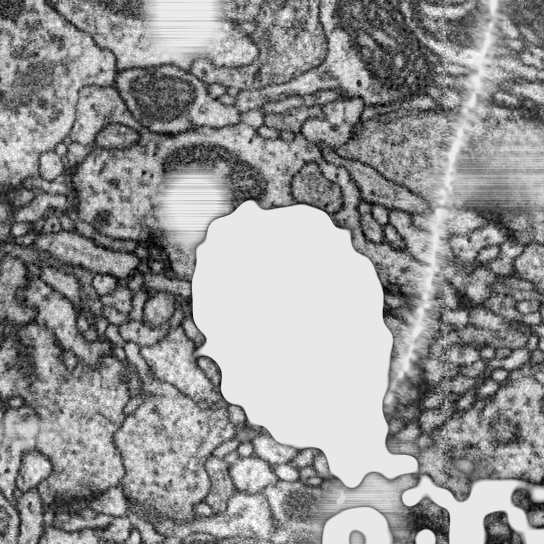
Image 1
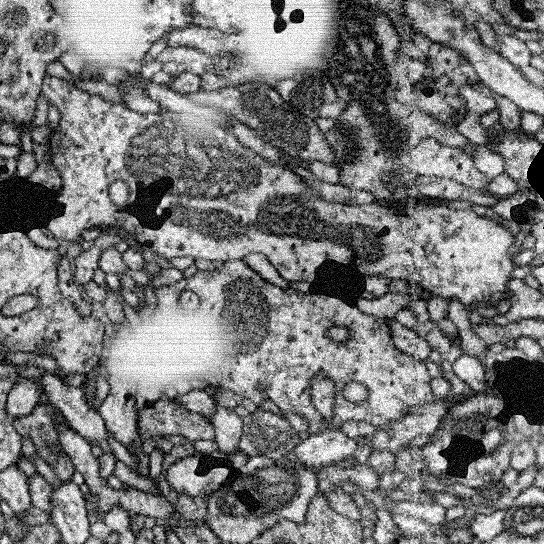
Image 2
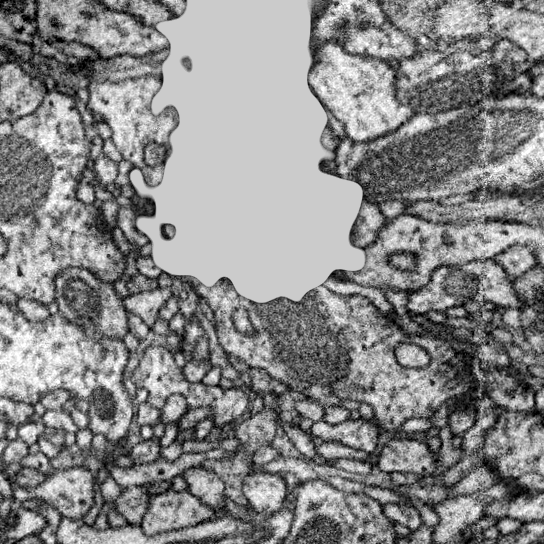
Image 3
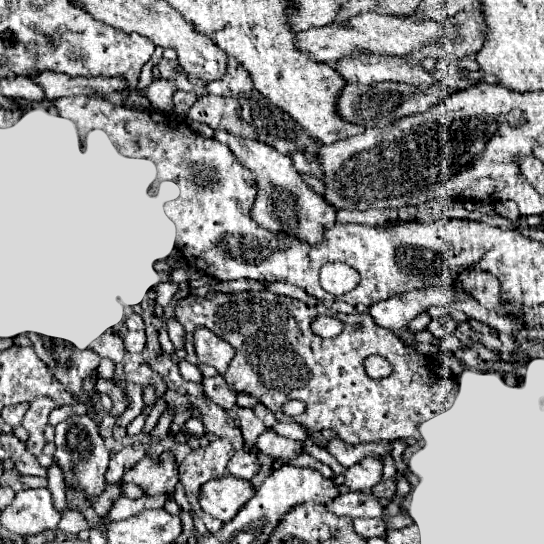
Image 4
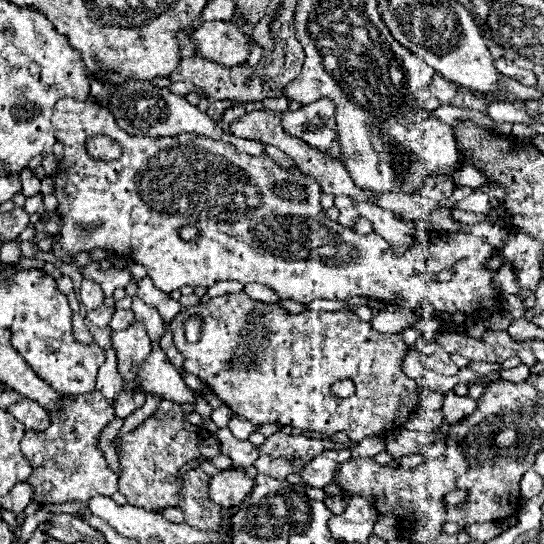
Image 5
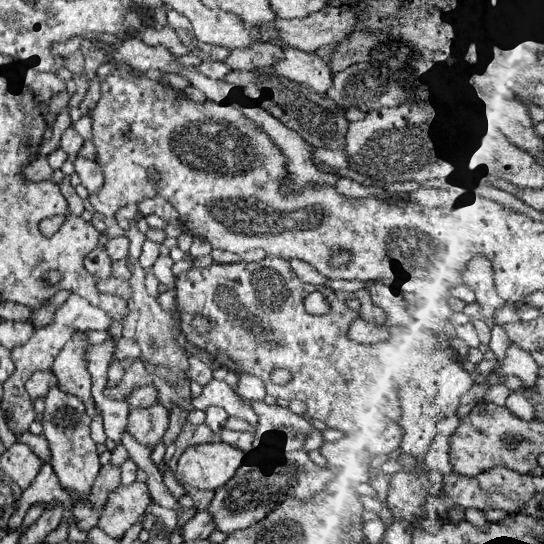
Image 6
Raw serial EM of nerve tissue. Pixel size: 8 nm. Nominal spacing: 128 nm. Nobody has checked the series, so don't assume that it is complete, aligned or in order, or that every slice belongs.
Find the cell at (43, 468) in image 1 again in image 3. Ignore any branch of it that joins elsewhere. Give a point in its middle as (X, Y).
(71, 491)

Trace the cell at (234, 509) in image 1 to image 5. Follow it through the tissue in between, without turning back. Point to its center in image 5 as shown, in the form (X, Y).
(157, 535)

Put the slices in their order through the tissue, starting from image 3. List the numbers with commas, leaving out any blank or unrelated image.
3, 4, 6, 2, 5, 1

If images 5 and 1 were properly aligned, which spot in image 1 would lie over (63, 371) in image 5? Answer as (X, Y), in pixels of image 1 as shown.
(81, 361)

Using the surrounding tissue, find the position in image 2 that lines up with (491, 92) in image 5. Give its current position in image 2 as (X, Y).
(480, 67)

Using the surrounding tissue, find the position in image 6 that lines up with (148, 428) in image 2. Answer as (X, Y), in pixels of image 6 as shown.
(165, 410)

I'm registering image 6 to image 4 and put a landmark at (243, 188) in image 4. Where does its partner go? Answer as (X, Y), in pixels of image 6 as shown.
(246, 162)

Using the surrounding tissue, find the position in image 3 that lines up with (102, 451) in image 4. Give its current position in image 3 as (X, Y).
(136, 433)

